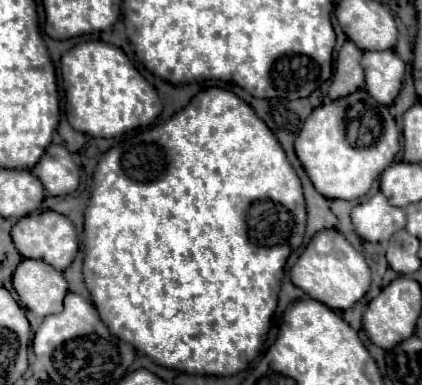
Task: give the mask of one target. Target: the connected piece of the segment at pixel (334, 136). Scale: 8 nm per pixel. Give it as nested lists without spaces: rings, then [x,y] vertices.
[[[357,90],[341,100],[331,100],[315,108],[295,140],[295,152],[319,194],[323,194],[325,198],[357,200],[369,192],[373,180],[393,162],[395,154],[399,152],[399,130],[385,106],[373,102],[373,98],[369,98],[365,90]]]

